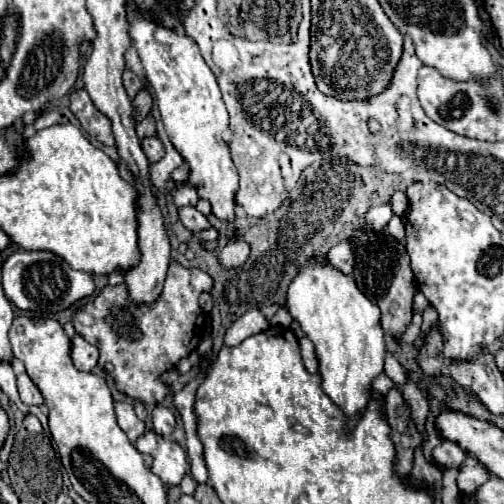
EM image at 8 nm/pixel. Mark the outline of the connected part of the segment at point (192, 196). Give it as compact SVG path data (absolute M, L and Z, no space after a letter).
M173 184L169 188L169 194L171 194L175 206L195 206L199 200L197 192L185 184Z

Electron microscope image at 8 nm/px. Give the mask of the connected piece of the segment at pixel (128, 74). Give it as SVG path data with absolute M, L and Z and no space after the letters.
M125 70L125 72L123 72L123 86L125 86L125 90L127 90L127 96L129 96L129 98L135 98L135 94L143 88L143 82L141 82L131 70Z

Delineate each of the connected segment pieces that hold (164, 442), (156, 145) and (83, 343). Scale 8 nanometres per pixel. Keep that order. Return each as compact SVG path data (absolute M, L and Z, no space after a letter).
M149 430L135 442L135 448L153 458L151 472L159 476L165 486L177 486L185 478L189 468L187 454L177 442L157 436L153 430Z
M155 136L143 138L143 140L141 140L141 148L143 148L143 152L145 152L145 156L149 158L151 164L159 162L159 160L165 156L165 148L163 148L161 140L157 140Z
M73 336L73 362L79 370L83 372L91 372L95 366L97 366L97 358L99 358L99 352L97 352L97 346L89 344L87 340L83 340L81 336Z

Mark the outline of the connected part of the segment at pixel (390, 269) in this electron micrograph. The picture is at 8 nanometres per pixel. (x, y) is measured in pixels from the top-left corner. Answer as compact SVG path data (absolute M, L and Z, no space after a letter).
M373 228L361 230L351 238L355 264L353 264L353 280L357 288L381 308L381 328L391 336L399 336L413 314L413 294L417 290L415 276L409 268L409 254L405 244L389 236L387 232L373 232Z

